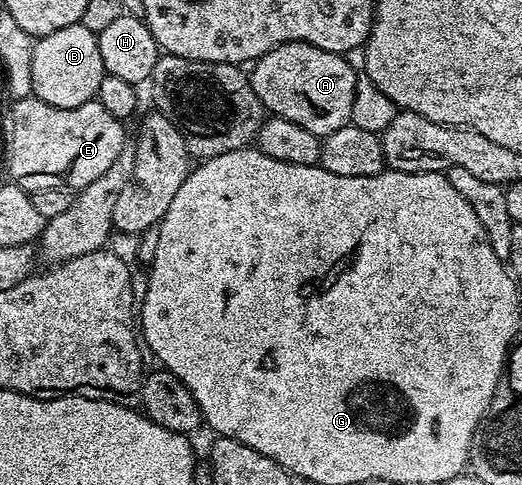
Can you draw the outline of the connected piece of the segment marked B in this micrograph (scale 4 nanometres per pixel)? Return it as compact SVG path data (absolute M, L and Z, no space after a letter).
M77 24L70 28L58 28L58 32L50 32L50 36L35 39L30 76L32 94L54 108L78 108L93 101L98 84L102 84L105 76L97 34Z

